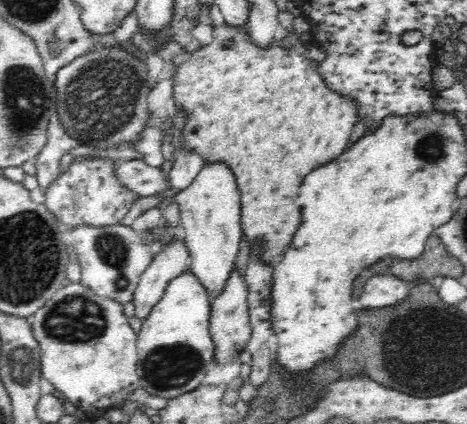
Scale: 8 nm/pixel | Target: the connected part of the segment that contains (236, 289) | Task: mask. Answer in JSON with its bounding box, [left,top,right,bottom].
[211,262,252,363]

